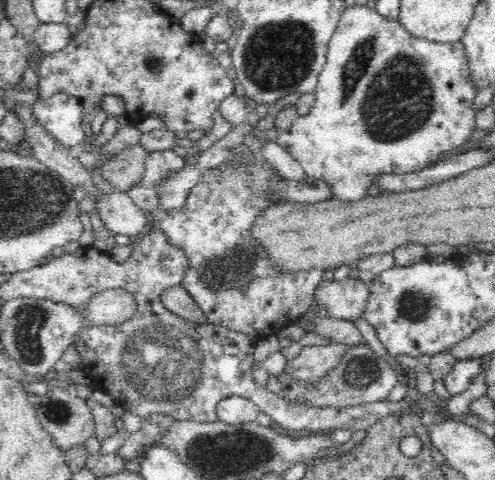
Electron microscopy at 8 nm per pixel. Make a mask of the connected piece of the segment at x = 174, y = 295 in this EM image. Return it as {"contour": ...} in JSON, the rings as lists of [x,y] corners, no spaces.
{"contour":[[[181,284],[167,288],[162,293],[161,301],[172,314],[189,321],[194,326],[207,323],[204,311],[191,299]]]}

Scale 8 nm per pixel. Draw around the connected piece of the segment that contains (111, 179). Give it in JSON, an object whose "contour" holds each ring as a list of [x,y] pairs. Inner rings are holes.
{"contour":[[[141,145],[125,149],[109,161],[104,161],[101,175],[116,190],[126,191],[142,180],[147,154]]]}

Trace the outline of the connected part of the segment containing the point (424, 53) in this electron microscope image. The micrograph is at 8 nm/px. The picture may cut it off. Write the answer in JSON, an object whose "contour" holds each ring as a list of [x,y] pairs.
{"contour":[[[352,5],[346,9],[340,18],[340,24],[336,28],[336,32],[330,38],[328,50],[326,54],[326,67],[319,79],[318,87],[315,88],[316,103],[314,108],[304,116],[300,116],[296,122],[292,124],[290,130],[282,130],[278,134],[277,144],[282,151],[290,154],[290,157],[296,160],[302,166],[305,173],[314,179],[321,179],[329,184],[330,198],[340,202],[354,203],[363,200],[368,196],[368,190],[374,186],[374,182],[380,176],[386,174],[412,174],[418,170],[426,170],[430,166],[434,166],[436,162],[440,162],[451,155],[454,150],[460,150],[464,146],[470,144],[472,136],[477,132],[478,126],[476,110],[476,96],[479,90],[473,84],[473,70],[471,69],[470,57],[468,51],[464,47],[462,41],[435,41],[426,39],[426,37],[417,37],[406,30],[406,27],[396,19],[389,19],[382,16],[382,13],[376,11],[375,8],[369,8],[368,5]]]}

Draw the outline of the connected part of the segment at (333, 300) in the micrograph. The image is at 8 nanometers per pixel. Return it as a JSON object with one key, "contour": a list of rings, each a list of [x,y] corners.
{"contour":[[[347,277],[343,281],[324,280],[319,284],[313,309],[315,312],[325,306],[328,317],[354,322],[362,317],[370,304],[370,287],[359,278]]]}

